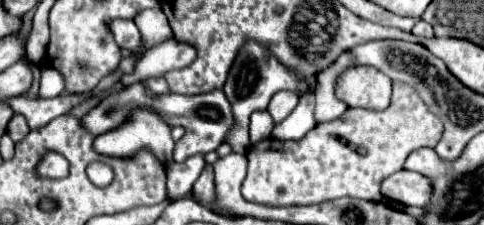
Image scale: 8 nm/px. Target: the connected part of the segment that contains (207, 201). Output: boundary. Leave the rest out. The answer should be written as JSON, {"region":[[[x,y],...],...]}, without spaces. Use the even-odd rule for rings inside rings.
{"region":[[[206,164],[200,178],[194,184],[194,196],[202,200],[206,208],[214,208],[214,176],[212,176],[212,166]]]}

